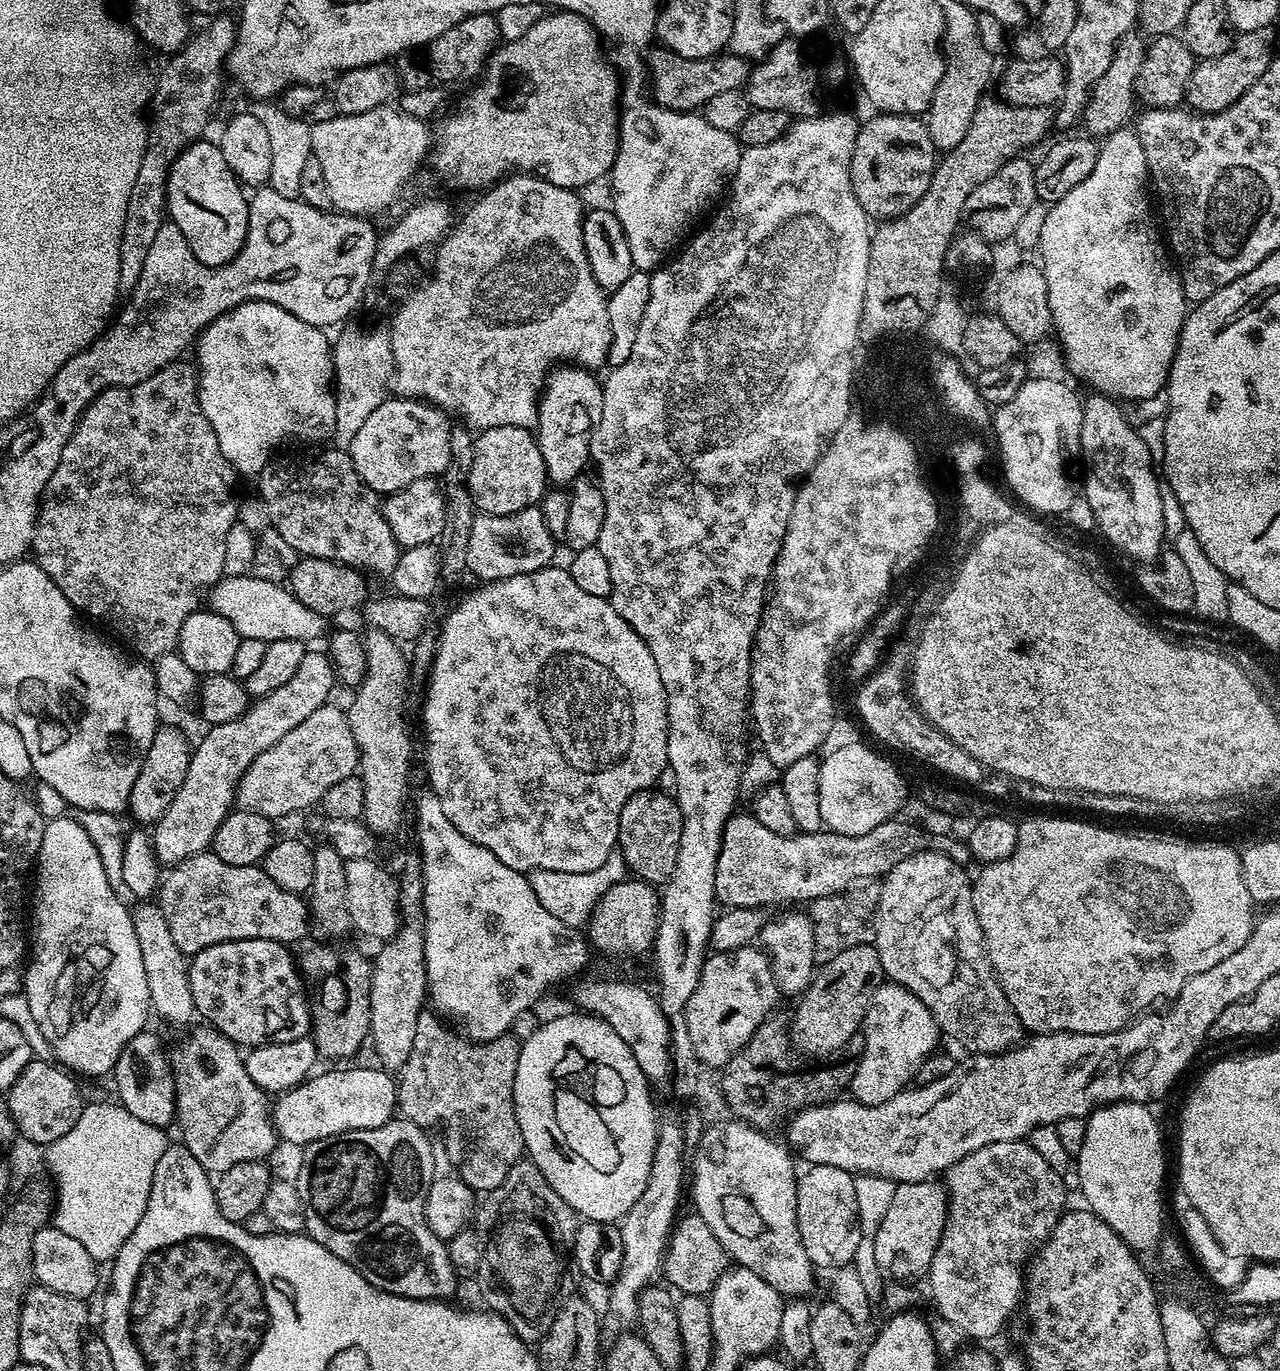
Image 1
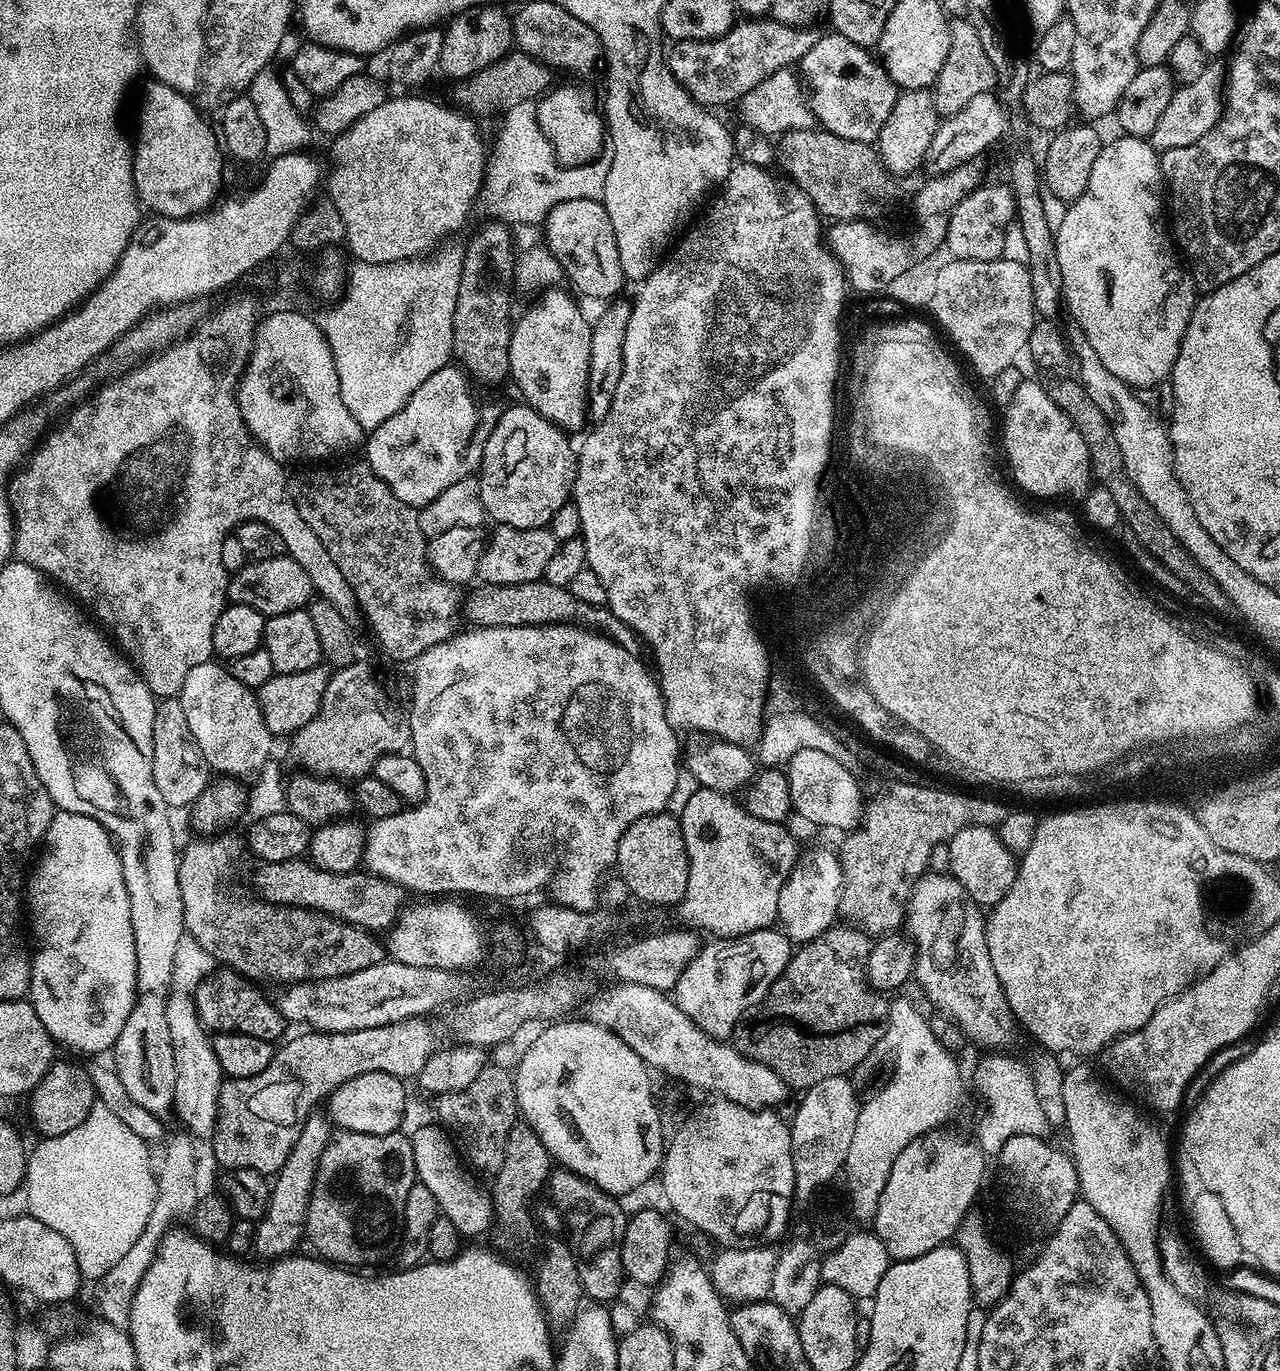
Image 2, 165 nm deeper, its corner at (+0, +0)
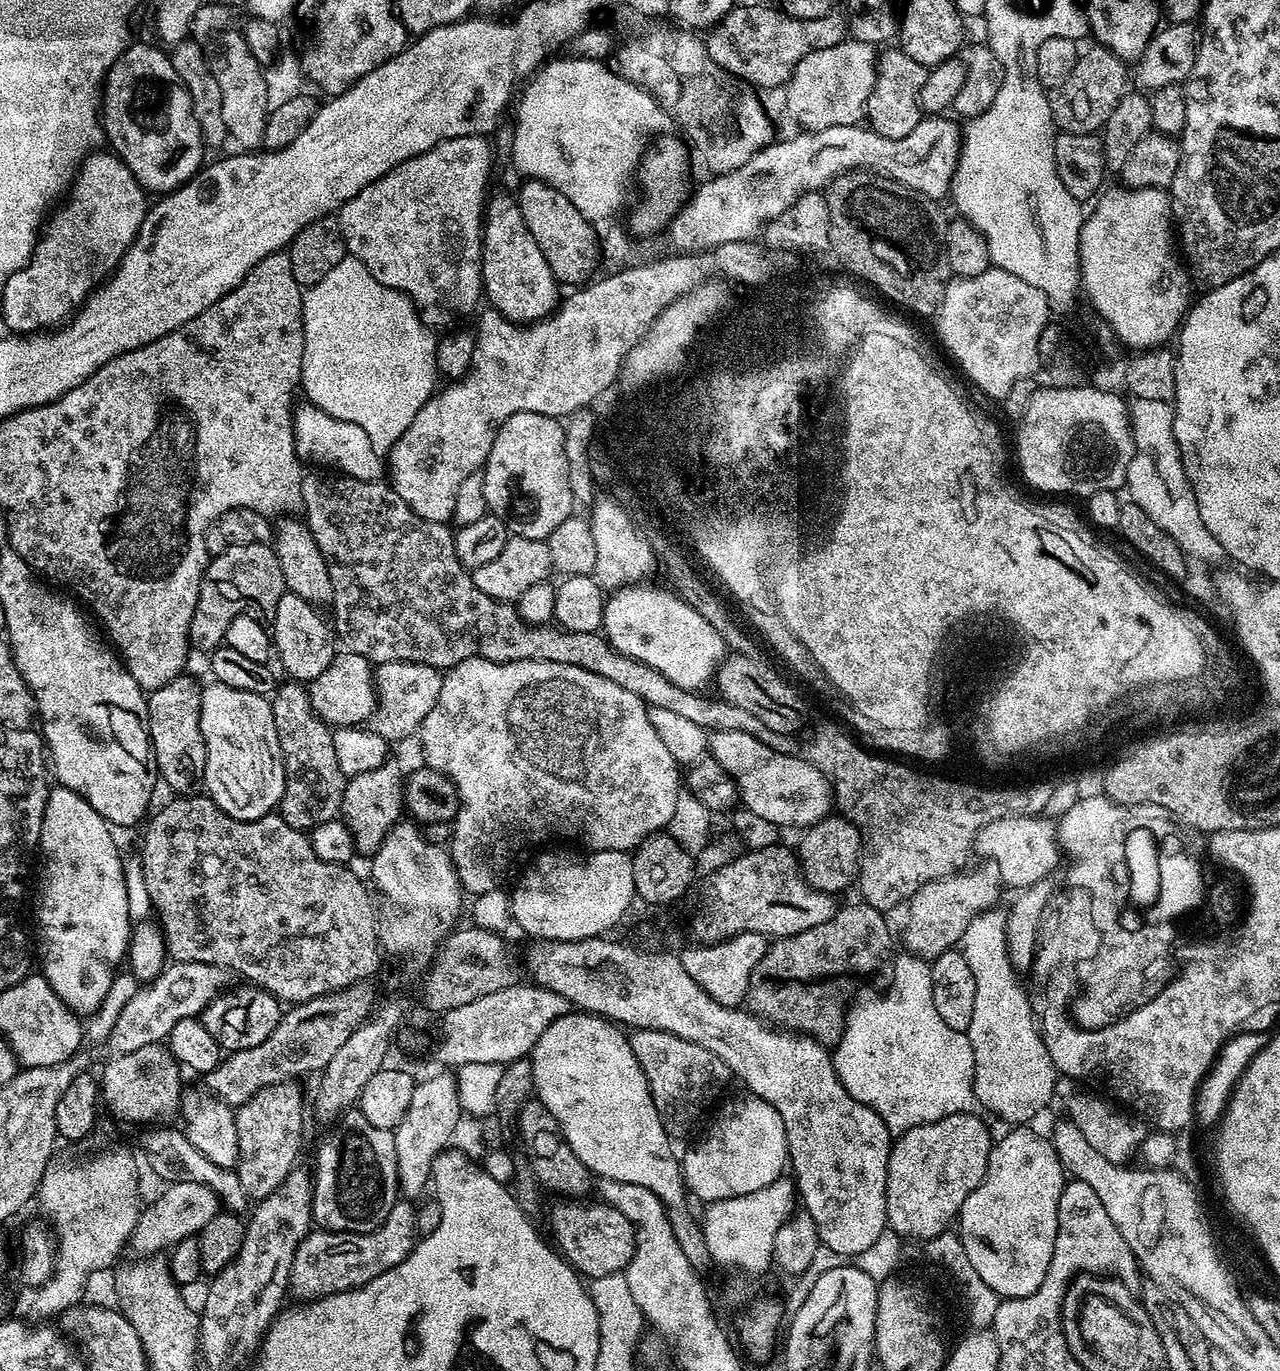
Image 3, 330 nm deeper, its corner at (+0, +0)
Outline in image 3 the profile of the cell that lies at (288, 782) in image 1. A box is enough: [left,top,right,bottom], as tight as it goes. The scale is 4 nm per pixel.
[368,660,442,744]

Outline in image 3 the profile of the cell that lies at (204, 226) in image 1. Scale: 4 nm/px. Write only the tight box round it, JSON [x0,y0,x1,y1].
[100,43,206,194]

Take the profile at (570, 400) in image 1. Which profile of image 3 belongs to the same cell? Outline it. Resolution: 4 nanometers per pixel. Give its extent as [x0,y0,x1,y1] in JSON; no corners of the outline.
[480,192,562,324]

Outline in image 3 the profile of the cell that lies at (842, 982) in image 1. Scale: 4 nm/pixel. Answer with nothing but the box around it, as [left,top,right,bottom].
[904,862,1002,962]

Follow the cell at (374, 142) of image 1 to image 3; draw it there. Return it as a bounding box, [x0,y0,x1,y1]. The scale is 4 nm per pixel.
[338,136,492,330]

